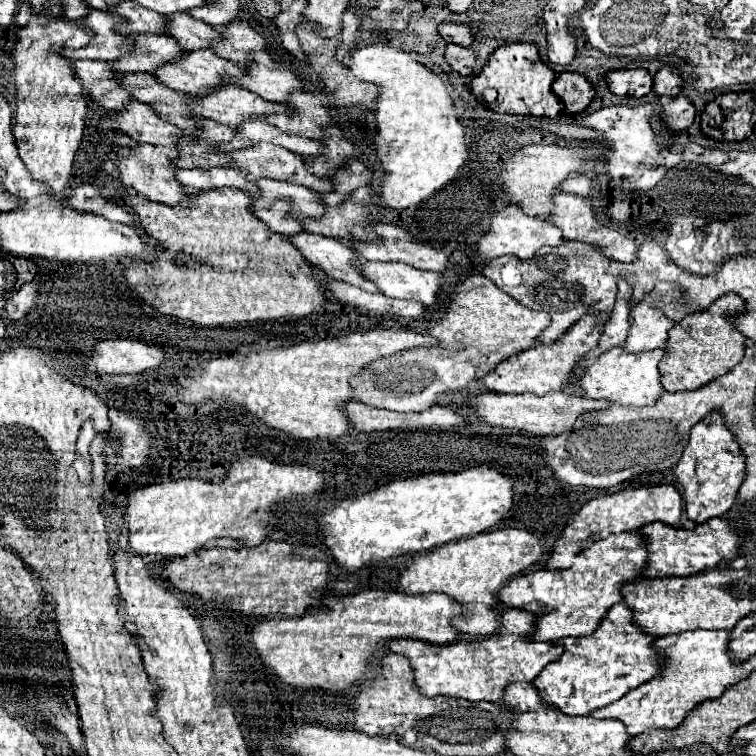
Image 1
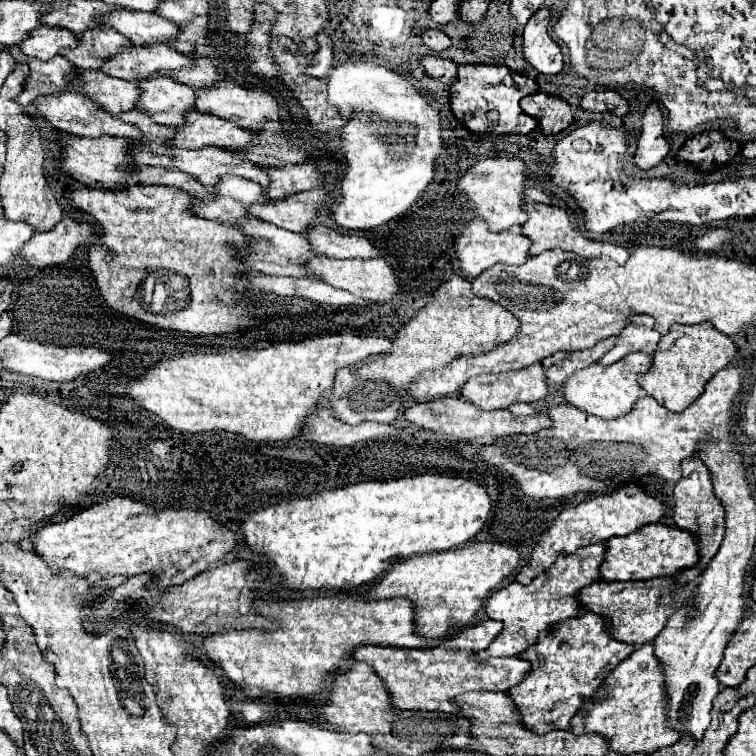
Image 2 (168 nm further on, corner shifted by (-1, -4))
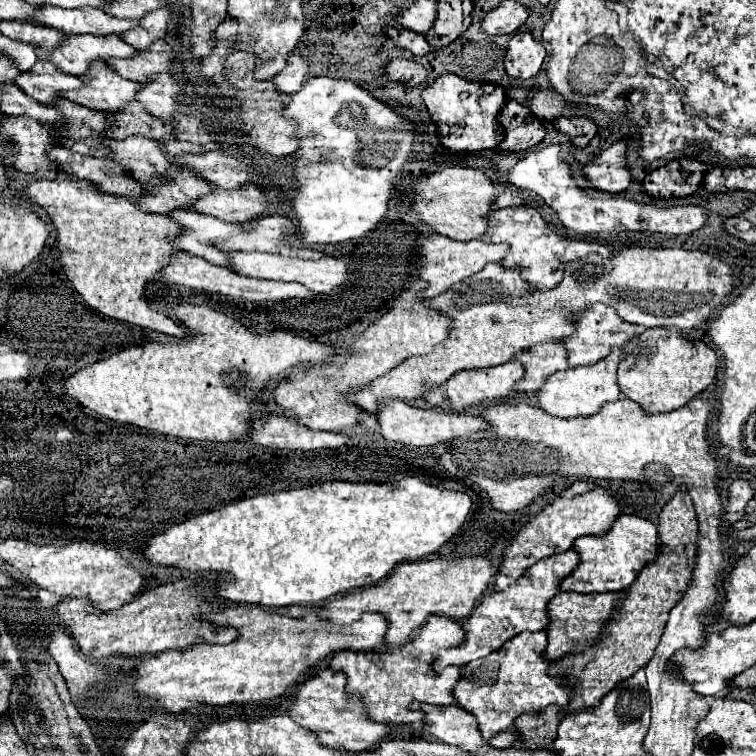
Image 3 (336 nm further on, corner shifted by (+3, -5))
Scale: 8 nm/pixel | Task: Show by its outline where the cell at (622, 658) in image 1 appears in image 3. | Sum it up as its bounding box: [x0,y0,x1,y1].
[453,630,573,748]

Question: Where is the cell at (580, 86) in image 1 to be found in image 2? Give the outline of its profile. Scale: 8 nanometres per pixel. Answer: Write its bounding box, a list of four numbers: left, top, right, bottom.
[521,93,573,135]

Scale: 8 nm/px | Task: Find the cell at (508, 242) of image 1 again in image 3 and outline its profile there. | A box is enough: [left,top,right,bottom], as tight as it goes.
[419,234,509,298]

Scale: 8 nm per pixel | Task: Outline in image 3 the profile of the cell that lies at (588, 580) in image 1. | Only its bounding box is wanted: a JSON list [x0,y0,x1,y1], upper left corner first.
[433,550,579,672]

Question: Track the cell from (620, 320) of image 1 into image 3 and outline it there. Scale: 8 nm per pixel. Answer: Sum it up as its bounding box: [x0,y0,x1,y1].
[515,342,567,392]

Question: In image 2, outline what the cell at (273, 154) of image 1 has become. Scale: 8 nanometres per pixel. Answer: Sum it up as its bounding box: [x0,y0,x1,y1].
[171,147,269,185]

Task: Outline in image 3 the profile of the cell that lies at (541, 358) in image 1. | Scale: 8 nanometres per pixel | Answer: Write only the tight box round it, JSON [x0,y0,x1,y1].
[423,360,525,412]

